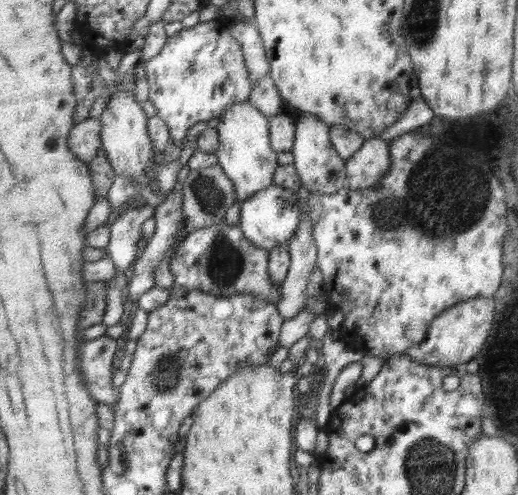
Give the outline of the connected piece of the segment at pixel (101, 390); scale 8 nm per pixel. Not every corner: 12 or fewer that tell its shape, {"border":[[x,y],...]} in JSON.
{"border":[[116,340],[78,344],[78,369],[96,401],[112,409],[120,387],[112,367]]}

